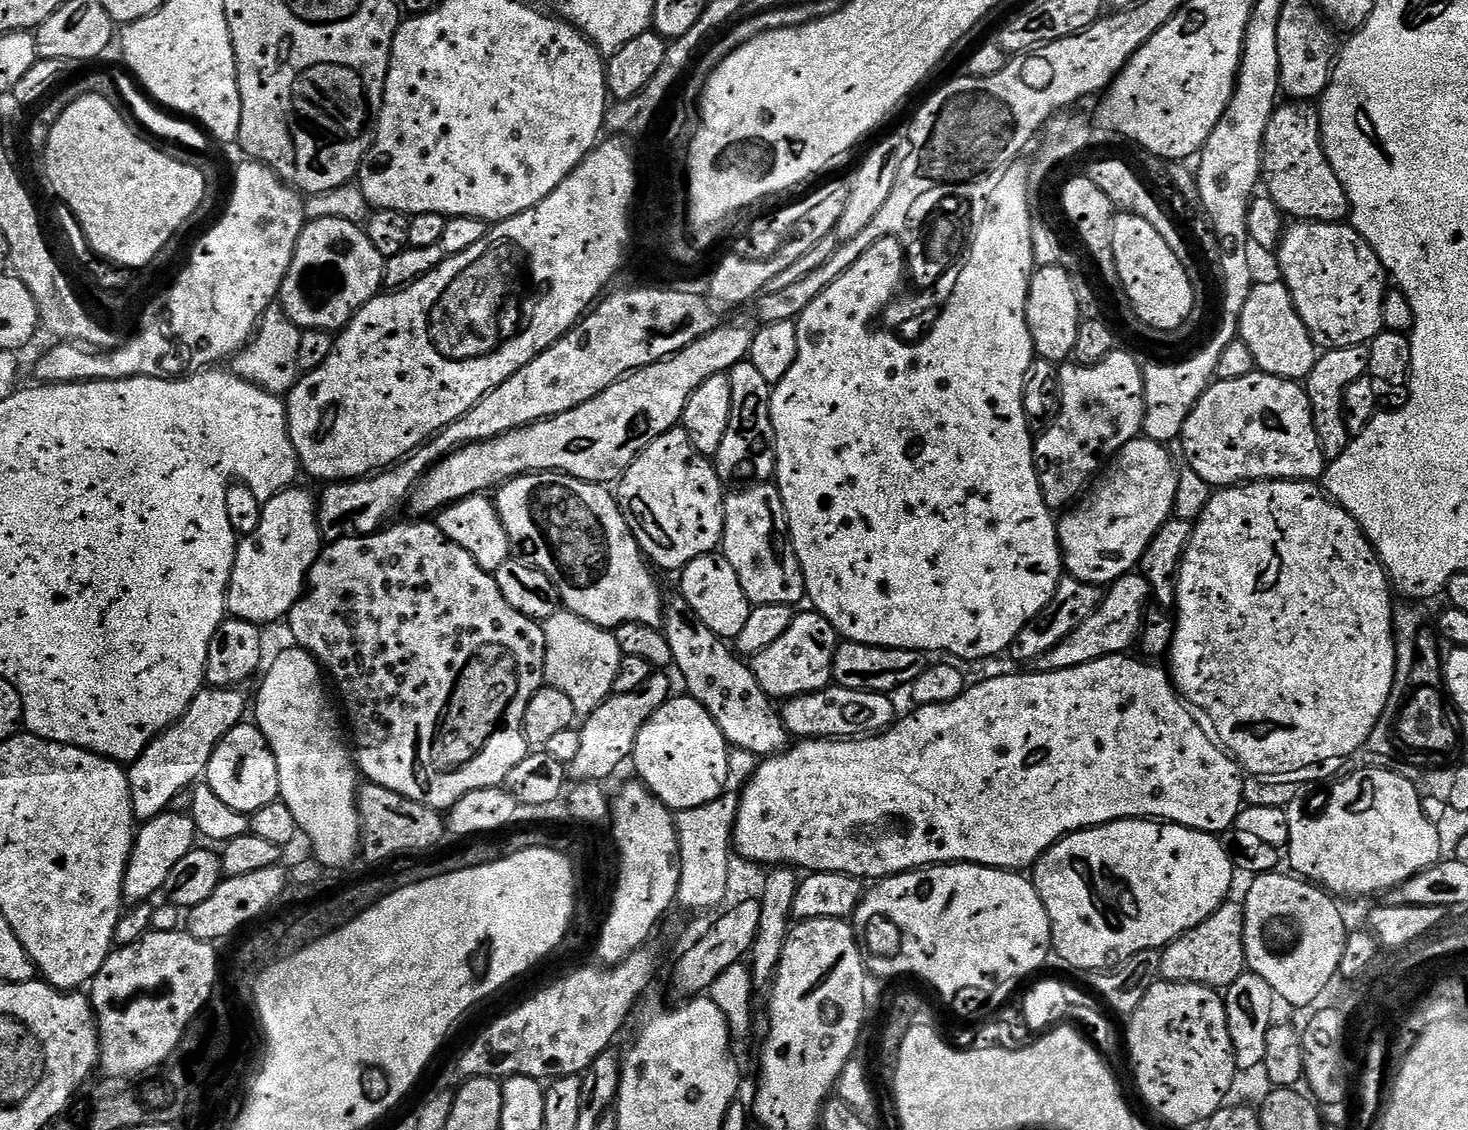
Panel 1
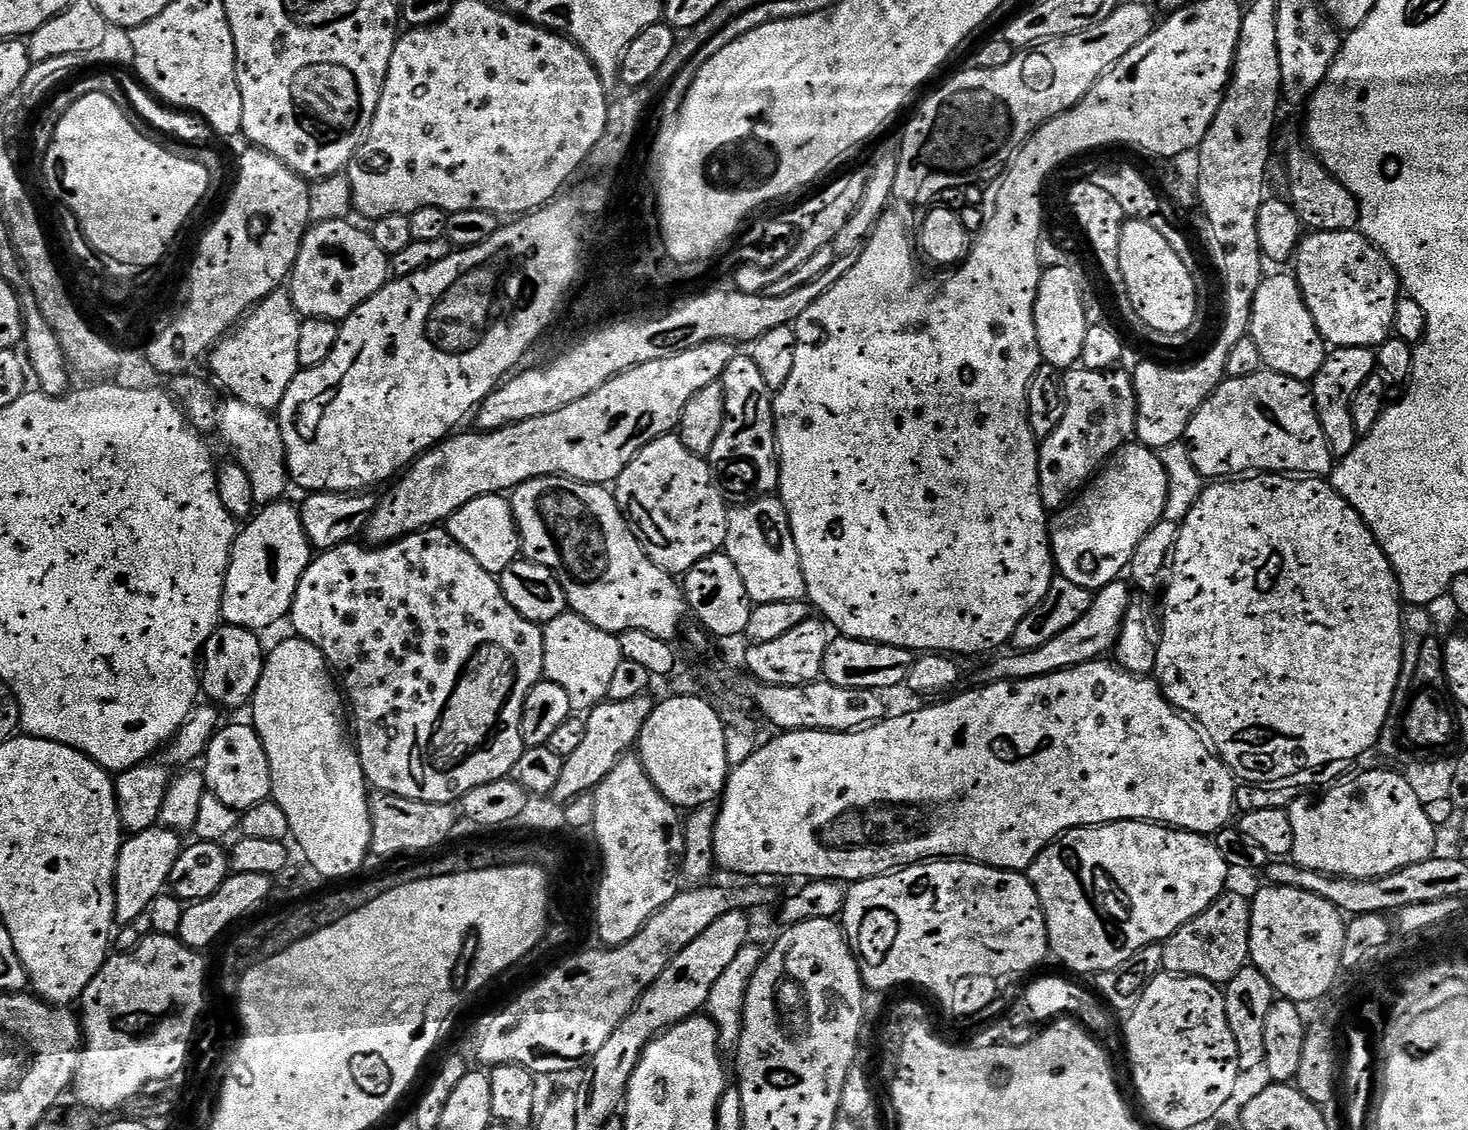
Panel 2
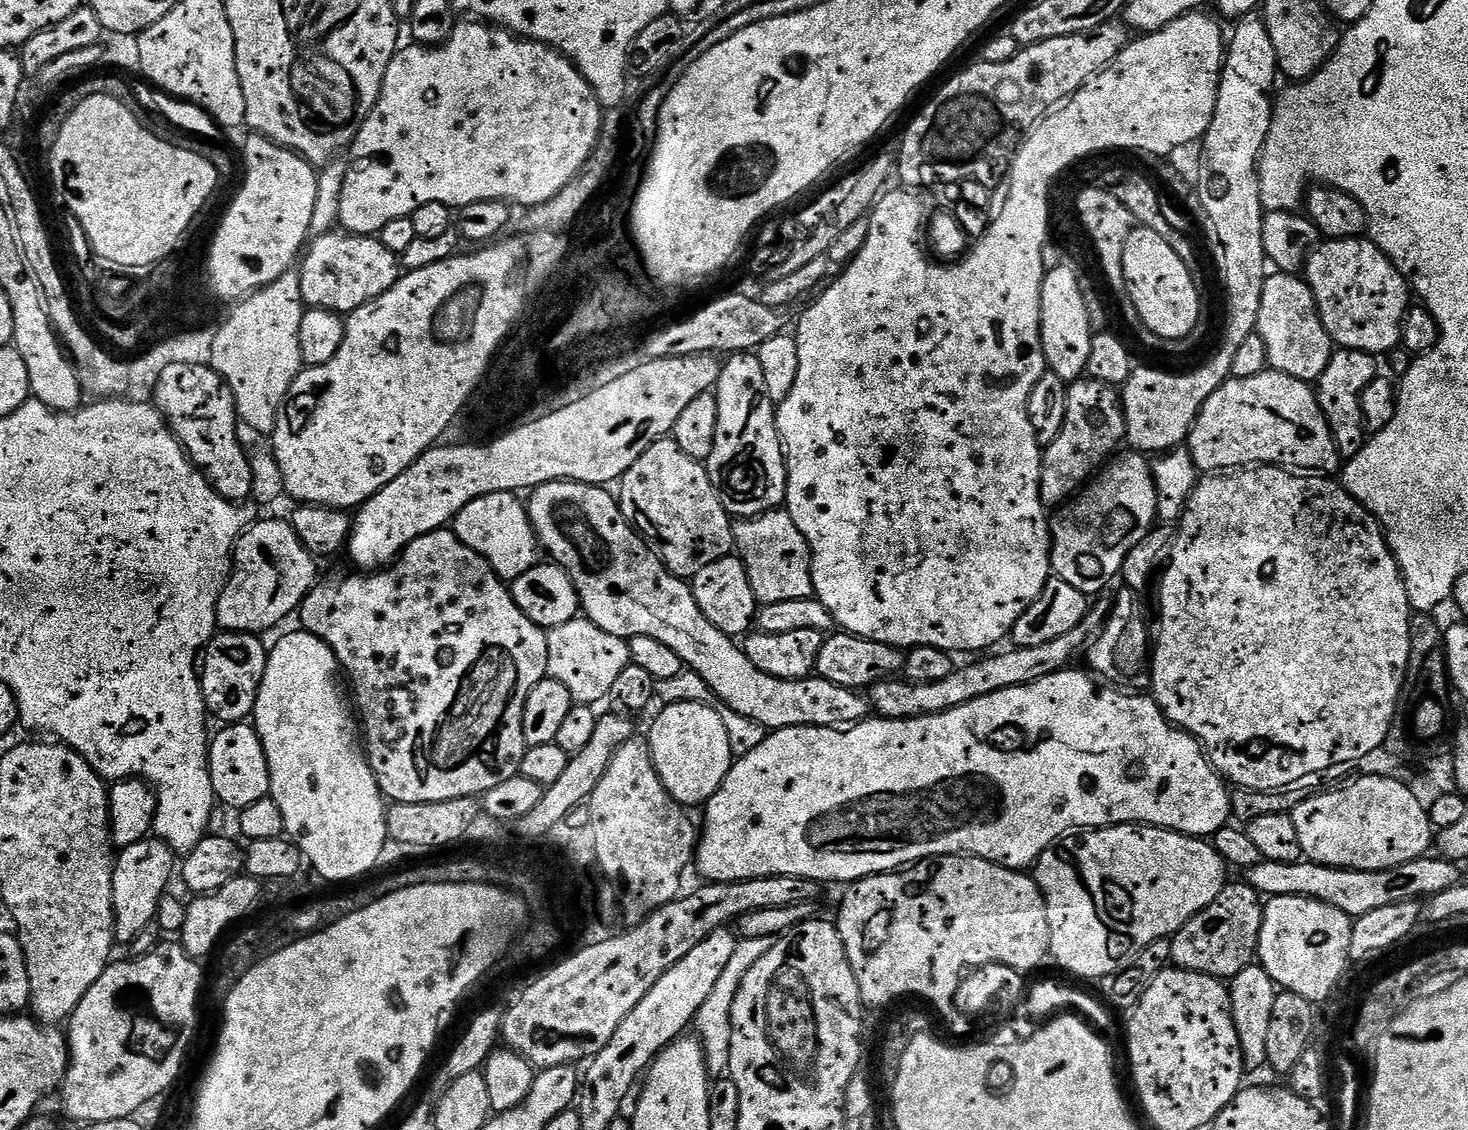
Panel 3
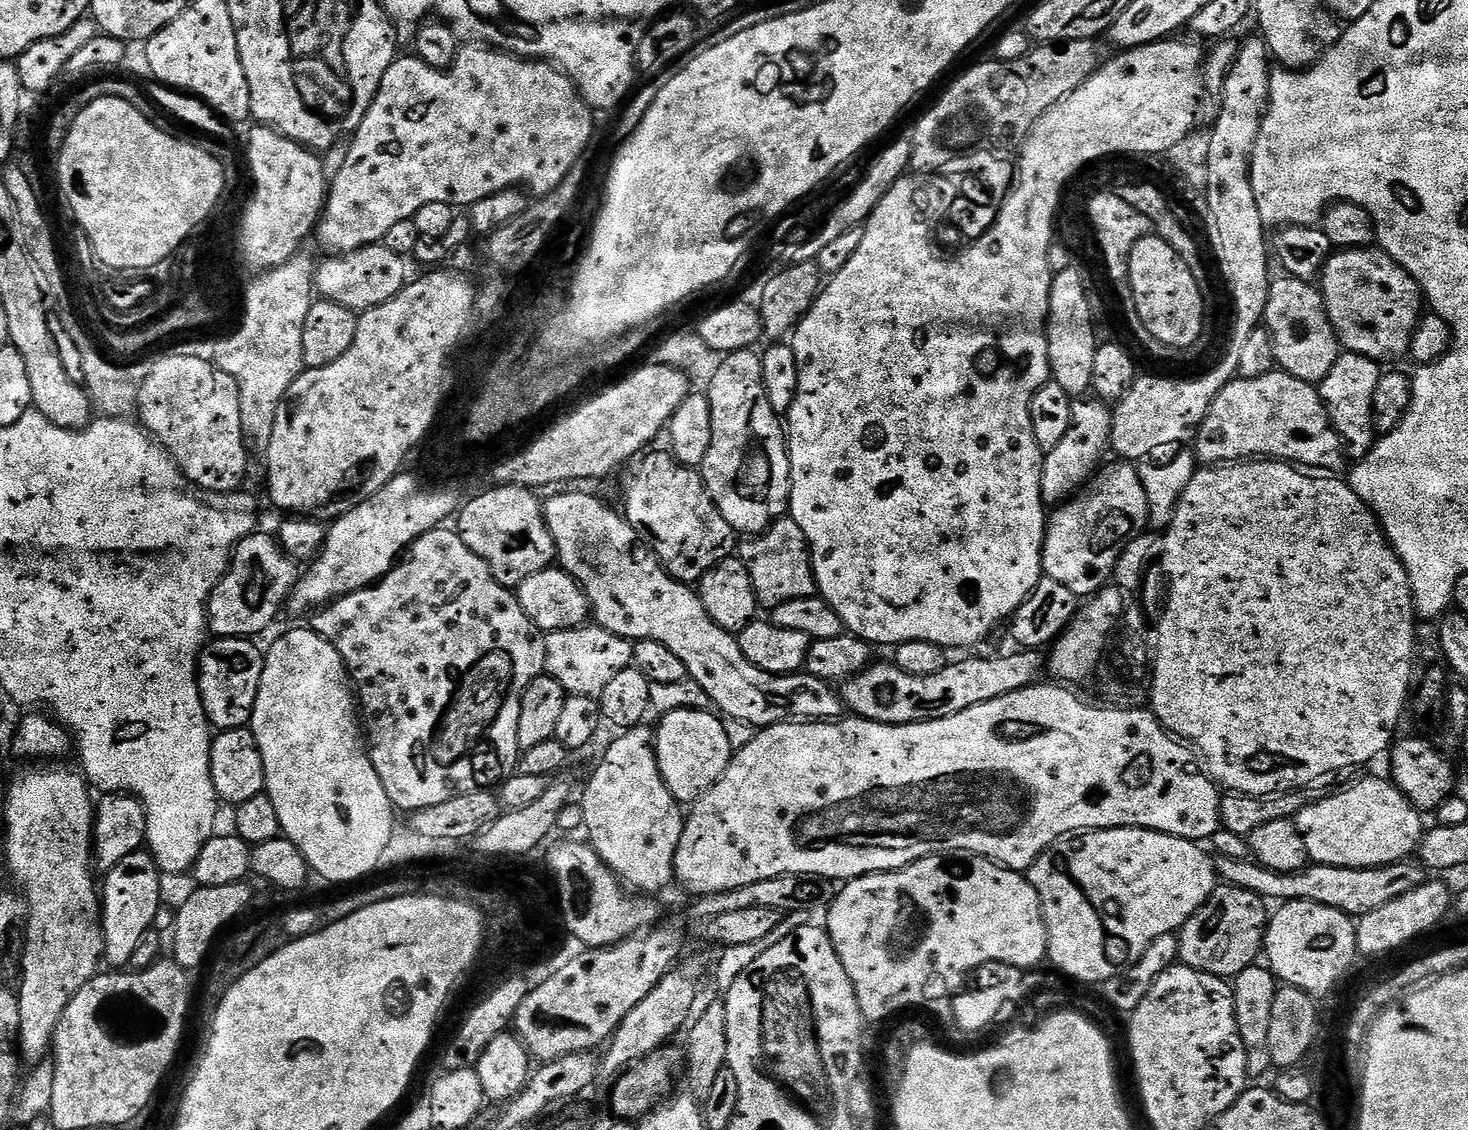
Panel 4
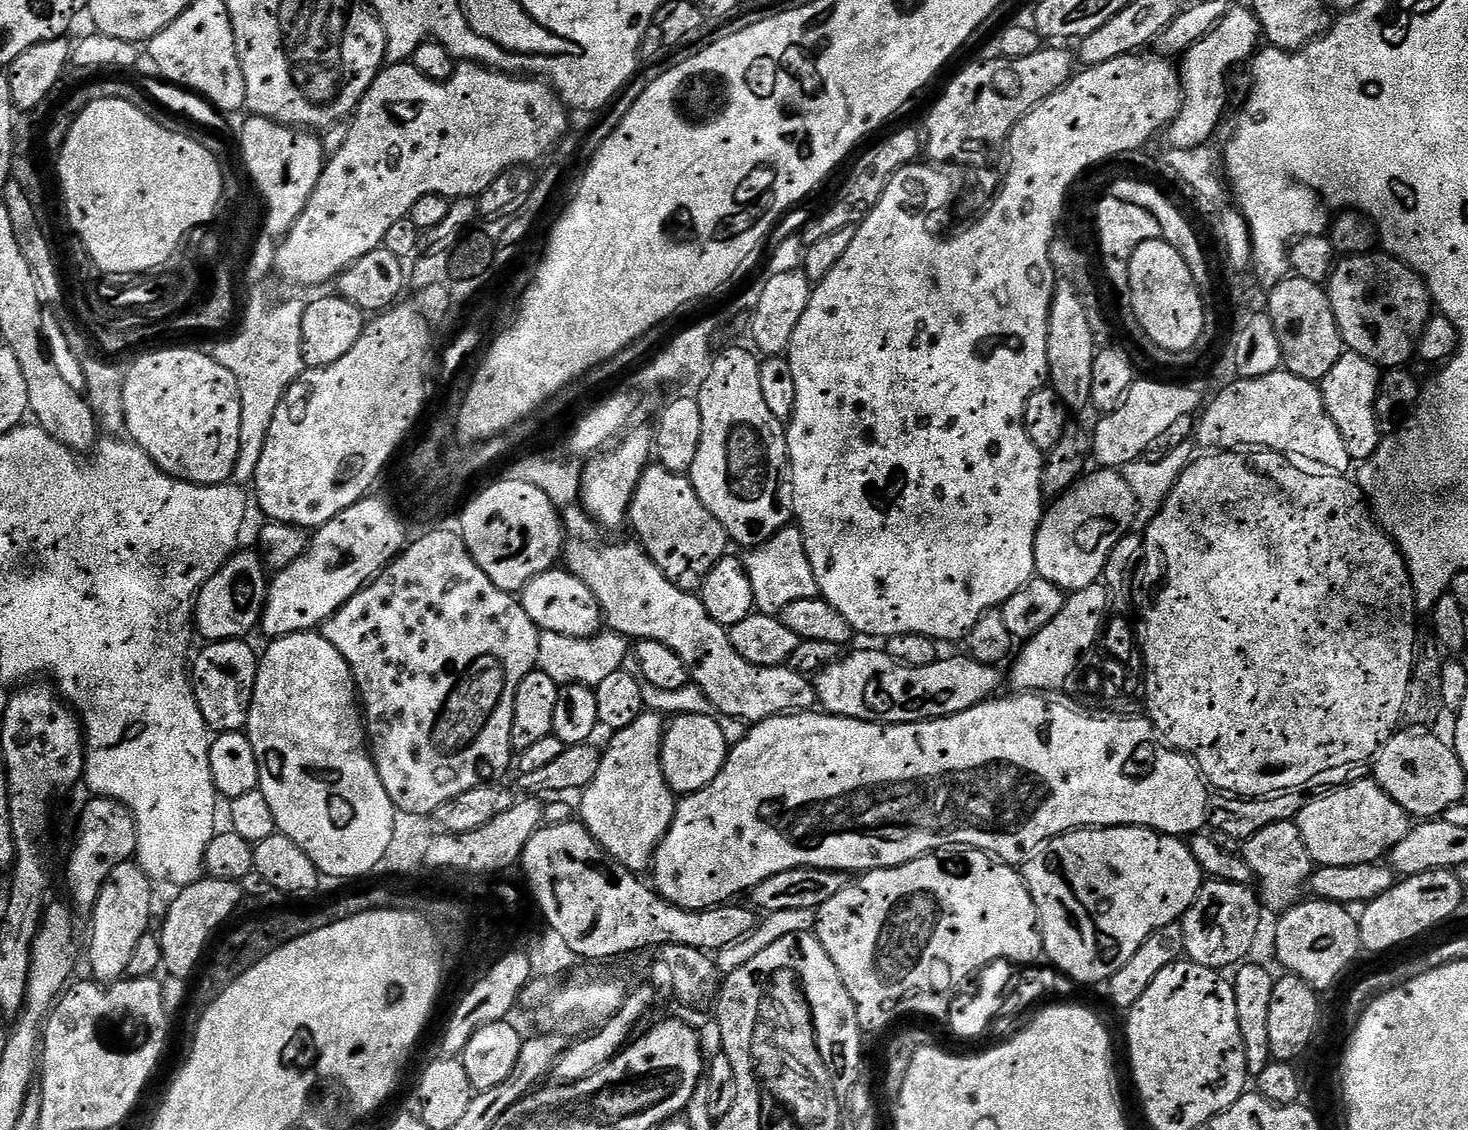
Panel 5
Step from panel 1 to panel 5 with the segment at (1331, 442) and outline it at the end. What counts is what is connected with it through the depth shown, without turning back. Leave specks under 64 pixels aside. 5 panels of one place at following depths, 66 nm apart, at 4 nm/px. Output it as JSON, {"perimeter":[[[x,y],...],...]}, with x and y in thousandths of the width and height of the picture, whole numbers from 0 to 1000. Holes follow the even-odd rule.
{"perimeter":[[[916,310],[911,320],[909,320],[906,331],[898,338],[901,356],[906,370],[909,370],[909,377],[911,377],[914,391],[917,391],[917,402],[920,402],[922,409],[932,407],[940,396],[941,376],[937,368],[937,350],[940,344],[941,332],[940,323],[928,317],[928,313]]]}

